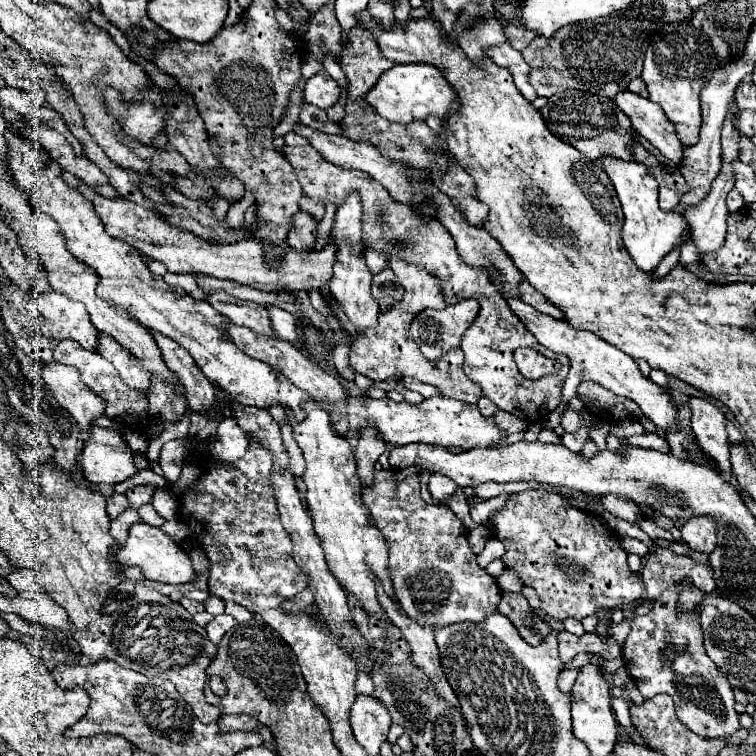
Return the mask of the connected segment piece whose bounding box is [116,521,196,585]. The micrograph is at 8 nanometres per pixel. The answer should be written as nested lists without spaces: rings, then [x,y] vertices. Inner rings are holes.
[[[138,521],[130,527],[130,535],[128,535],[126,545],[122,545],[122,549],[116,551],[116,561],[122,565],[138,565],[144,571],[146,579],[154,579],[154,581],[168,583],[168,585],[188,583],[196,577],[192,563],[190,563],[190,557],[178,547],[178,543],[174,543],[174,539],[168,537],[166,533],[162,533],[160,529],[146,525],[142,521]]]

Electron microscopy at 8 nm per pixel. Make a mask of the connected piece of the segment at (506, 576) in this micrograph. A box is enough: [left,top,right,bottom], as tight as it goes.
[498,569,522,591]

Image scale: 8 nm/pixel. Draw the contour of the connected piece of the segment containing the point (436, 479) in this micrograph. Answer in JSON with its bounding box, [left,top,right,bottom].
[428,473,456,501]

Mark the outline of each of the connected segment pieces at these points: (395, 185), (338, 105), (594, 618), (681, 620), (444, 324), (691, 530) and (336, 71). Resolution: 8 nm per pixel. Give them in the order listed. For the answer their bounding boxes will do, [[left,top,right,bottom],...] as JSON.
[[292,123,414,203],[326,87,346,123],[582,609,610,631],[624,583,740,737],[410,299,478,359],[682,517,716,553],[322,55,346,87]]

